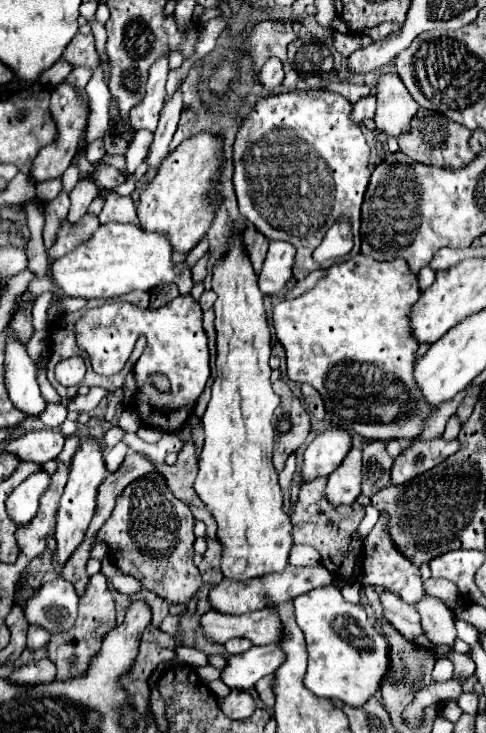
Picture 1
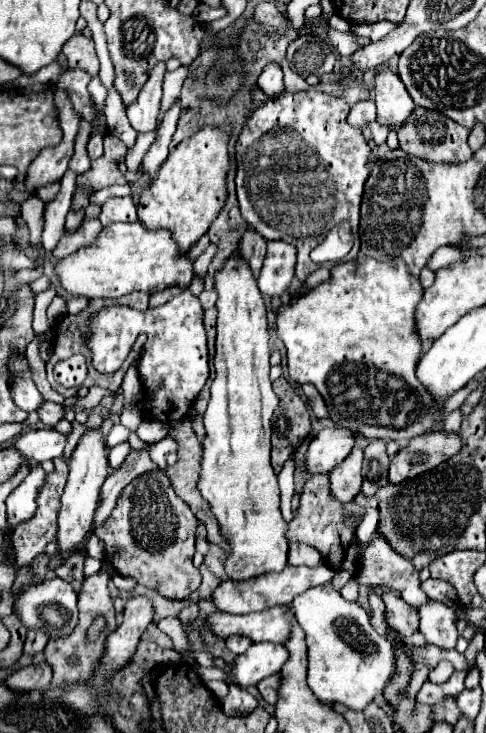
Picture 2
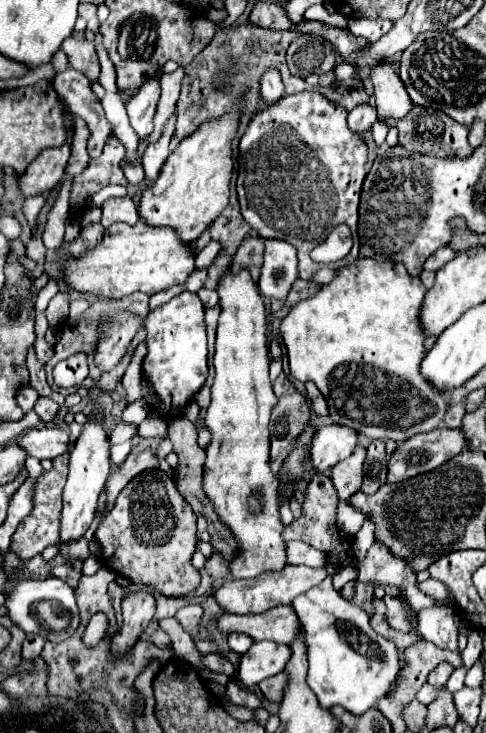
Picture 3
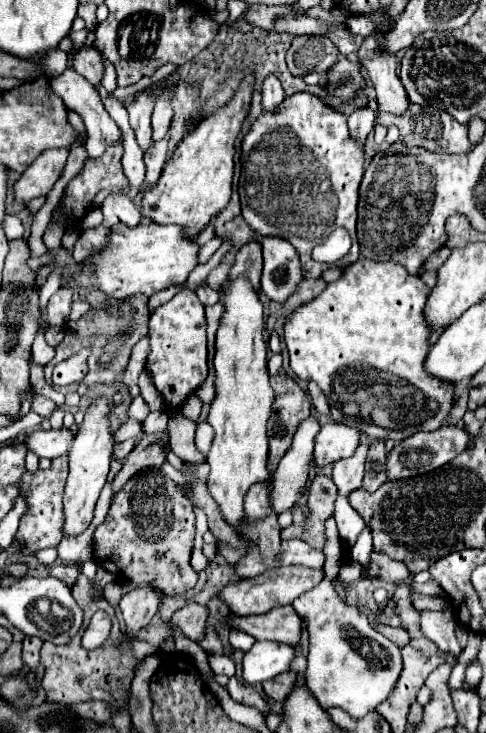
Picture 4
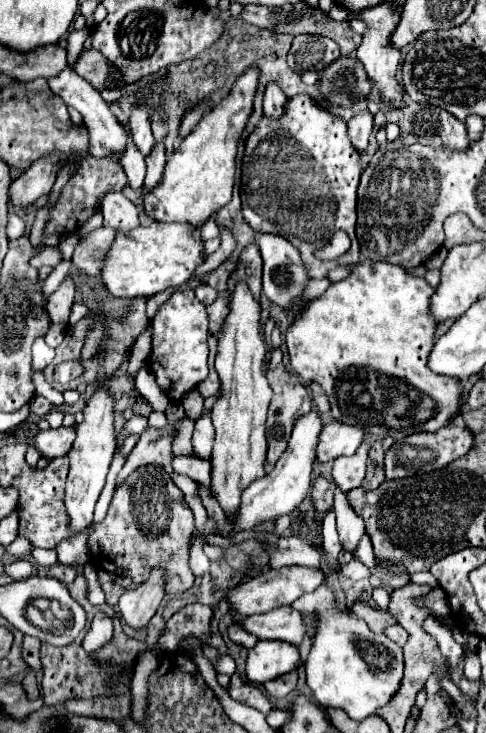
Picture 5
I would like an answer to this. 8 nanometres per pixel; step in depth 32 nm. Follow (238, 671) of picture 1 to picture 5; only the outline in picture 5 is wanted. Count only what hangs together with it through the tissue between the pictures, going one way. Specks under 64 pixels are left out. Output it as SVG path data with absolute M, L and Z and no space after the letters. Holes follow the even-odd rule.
M280 640L258 642L246 658L246 678L248 682L266 682L276 676L296 670L300 664L300 650L294 644Z

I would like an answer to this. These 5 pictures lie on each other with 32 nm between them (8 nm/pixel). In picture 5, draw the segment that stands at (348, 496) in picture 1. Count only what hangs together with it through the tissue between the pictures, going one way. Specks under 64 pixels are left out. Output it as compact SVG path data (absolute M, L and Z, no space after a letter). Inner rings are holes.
M362 442L360 448L356 450L356 454L340 456L340 458L334 460L332 476L334 476L334 482L340 486L342 492L348 492L352 488L362 486L362 480L364 480L364 474L366 474L368 452L370 452L370 444Z

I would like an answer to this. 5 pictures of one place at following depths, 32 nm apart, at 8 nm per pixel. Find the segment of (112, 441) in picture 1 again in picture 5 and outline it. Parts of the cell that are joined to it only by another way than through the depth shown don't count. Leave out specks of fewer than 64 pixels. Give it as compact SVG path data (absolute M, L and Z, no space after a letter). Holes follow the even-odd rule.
M134 416L126 422L124 425L124 431L126 430L128 436L130 436L130 434L138 434L140 436L142 432L146 430L147 426L147 417Z

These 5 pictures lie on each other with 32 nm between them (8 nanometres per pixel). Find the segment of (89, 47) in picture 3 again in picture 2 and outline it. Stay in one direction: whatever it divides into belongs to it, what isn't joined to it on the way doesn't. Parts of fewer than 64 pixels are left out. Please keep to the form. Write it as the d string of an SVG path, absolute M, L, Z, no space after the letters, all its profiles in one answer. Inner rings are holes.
M82 34L72 36L62 52L68 58L68 66L70 68L80 68L84 72L88 72L90 76L98 76L98 56L94 50L94 42Z

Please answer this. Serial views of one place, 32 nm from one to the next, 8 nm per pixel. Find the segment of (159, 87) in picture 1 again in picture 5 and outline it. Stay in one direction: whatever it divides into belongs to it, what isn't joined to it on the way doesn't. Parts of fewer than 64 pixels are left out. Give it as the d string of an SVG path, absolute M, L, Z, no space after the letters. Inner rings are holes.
M142 108L132 110L132 116L130 116L130 134L132 134L132 140L134 140L136 148L144 156L148 156L148 152L152 152L152 148L156 146L156 140L152 136L146 110L142 110Z

